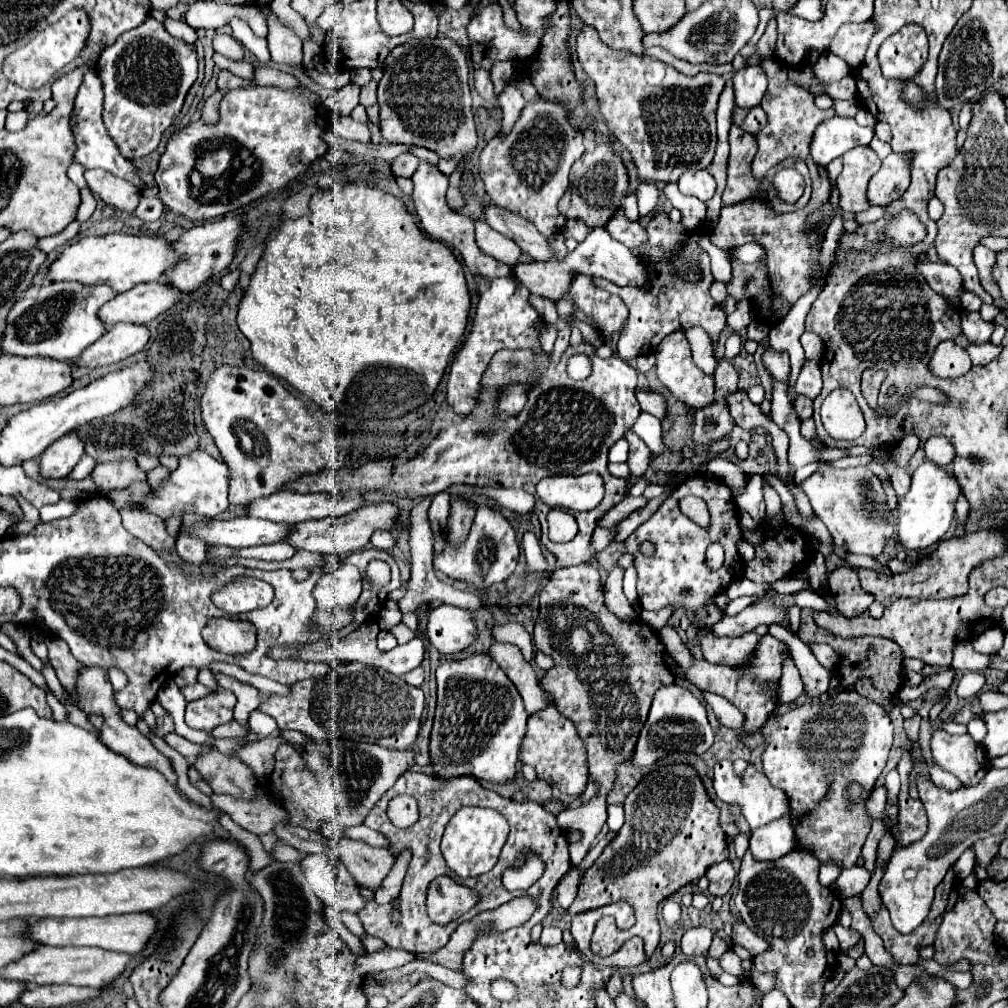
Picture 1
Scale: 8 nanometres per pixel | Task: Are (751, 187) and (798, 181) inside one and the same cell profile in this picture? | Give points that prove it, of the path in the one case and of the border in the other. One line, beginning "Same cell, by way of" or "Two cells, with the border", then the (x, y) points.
Two cells, with the border (781, 167), (774, 178), (775, 188), (778, 191), (780, 199), (782, 199), (786, 203), (796, 203), (802, 197), (804, 189)

